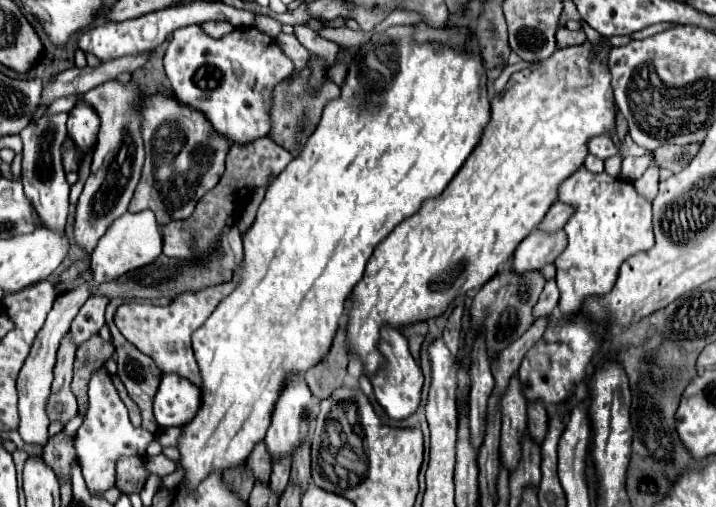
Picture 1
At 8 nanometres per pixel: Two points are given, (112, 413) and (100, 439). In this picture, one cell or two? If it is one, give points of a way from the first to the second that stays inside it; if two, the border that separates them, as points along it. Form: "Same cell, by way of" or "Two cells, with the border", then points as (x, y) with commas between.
Same cell, by way of (101, 438)

